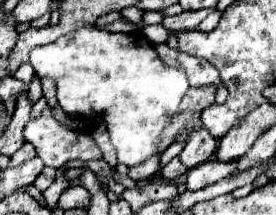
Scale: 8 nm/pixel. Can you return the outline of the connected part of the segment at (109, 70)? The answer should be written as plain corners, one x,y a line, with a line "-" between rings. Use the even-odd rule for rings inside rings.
82,27
70,31
50,45
32,49
30,65
36,75
52,77
58,89
58,103
66,113
76,113
86,119
102,119
110,135
110,143
118,153
118,163
126,167
136,167
158,153
158,145
164,129
172,123
178,113
180,101
188,91
186,73
180,67
170,67
160,61
154,45
142,37
140,31
134,33
110,33
110,31
90,31
96,27

